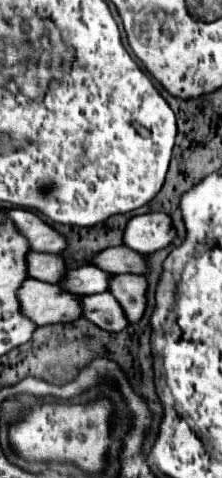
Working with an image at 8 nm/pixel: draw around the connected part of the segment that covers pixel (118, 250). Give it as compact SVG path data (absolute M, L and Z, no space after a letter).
M114 246L114 248L106 248L106 250L98 252L92 258L92 264L112 276L124 274L124 272L132 272L132 274L146 272L144 256L138 252L132 252L130 248L124 248L124 246Z

